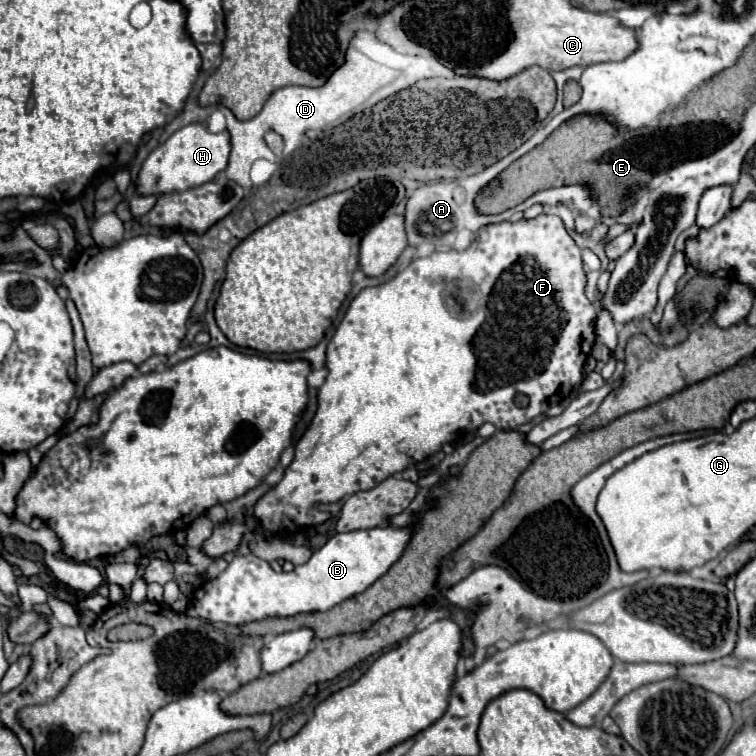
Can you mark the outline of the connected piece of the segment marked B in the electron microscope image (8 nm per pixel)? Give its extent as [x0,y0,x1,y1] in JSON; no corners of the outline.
[192,512,422,624]

